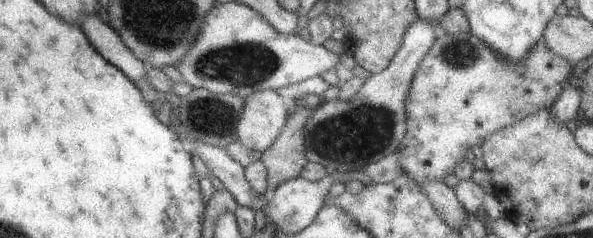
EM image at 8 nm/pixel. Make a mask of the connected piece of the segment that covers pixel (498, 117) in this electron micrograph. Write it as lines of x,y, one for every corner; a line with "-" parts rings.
439,32
425,57
419,61
419,67
411,79
407,101
403,103
407,115
407,129
400,146
396,148
399,149
397,161
401,171
411,180
443,181
447,174
454,171
456,163
464,161
465,153
471,151
474,145
480,146
487,135
501,127
514,125
519,119
530,116
543,105
552,105
561,87
565,85
569,71
569,62
553,55
541,41
535,43
525,61
503,63
493,55
493,51
487,51
487,47
483,47
483,43
469,32
455,35

